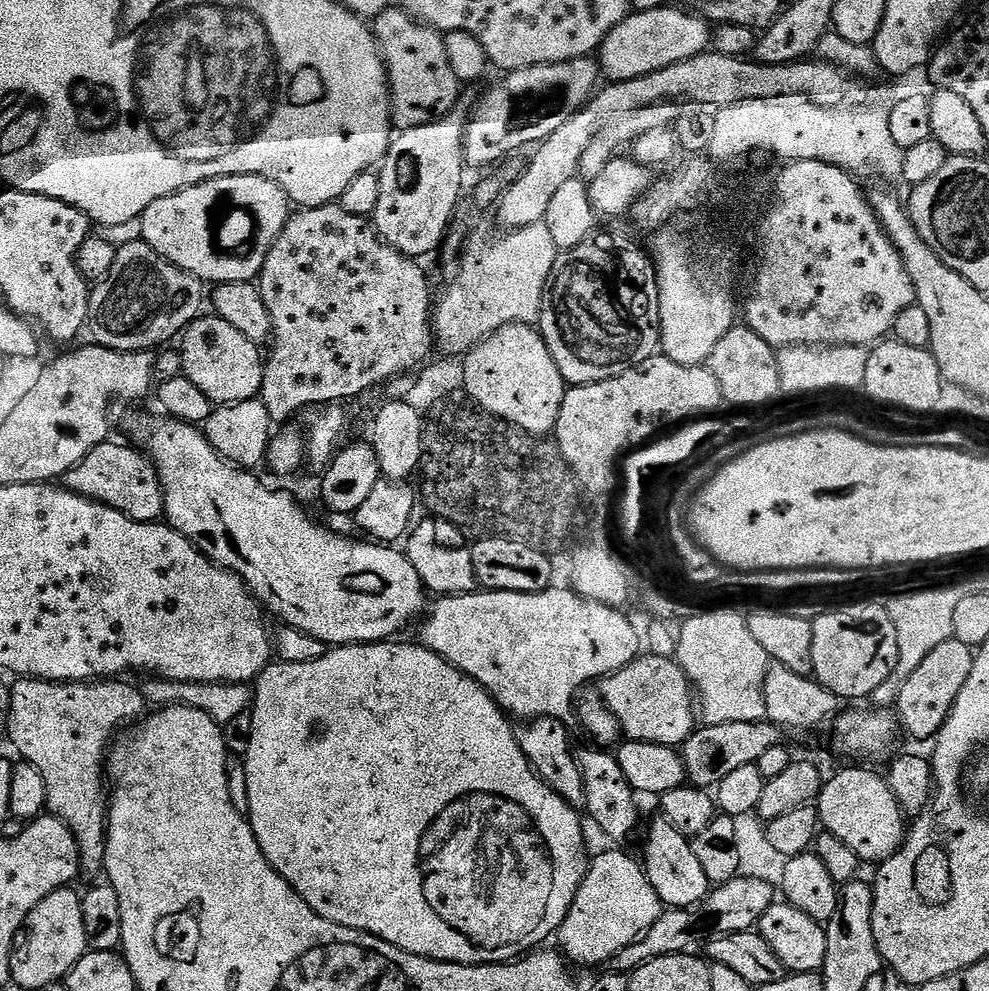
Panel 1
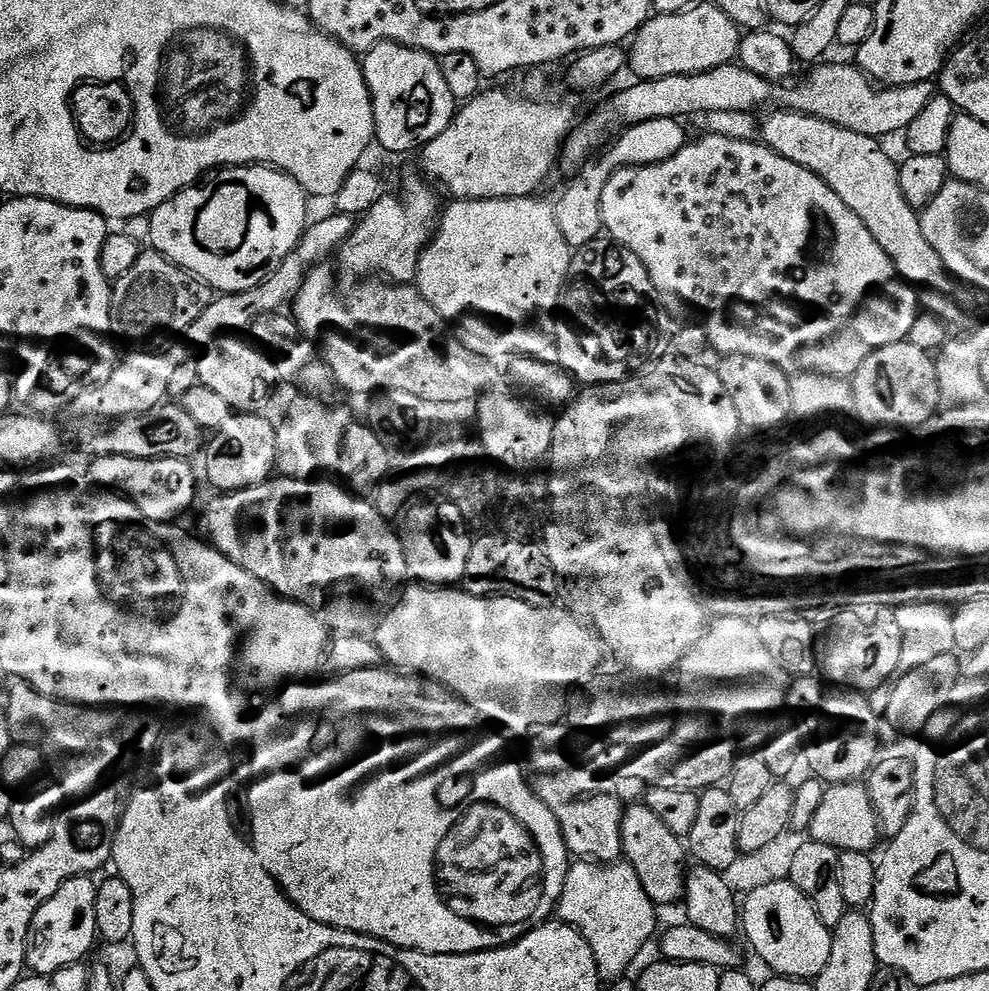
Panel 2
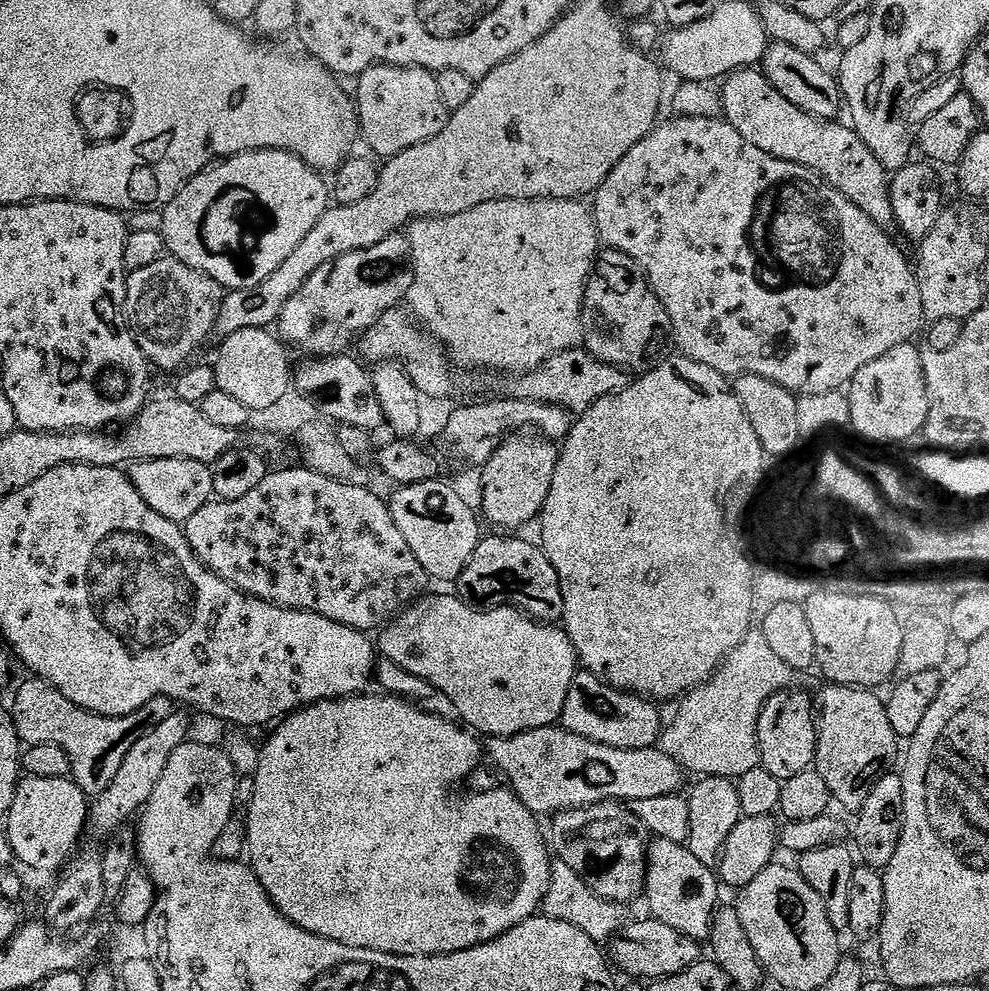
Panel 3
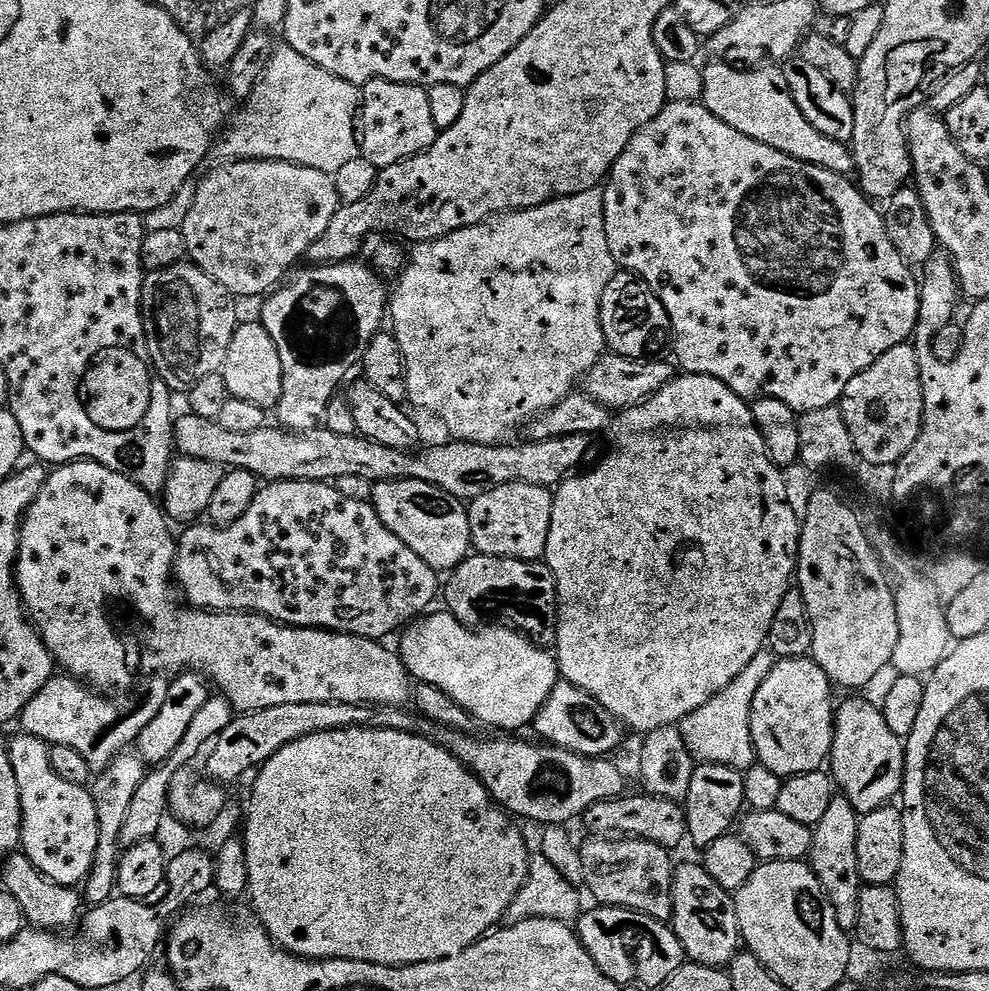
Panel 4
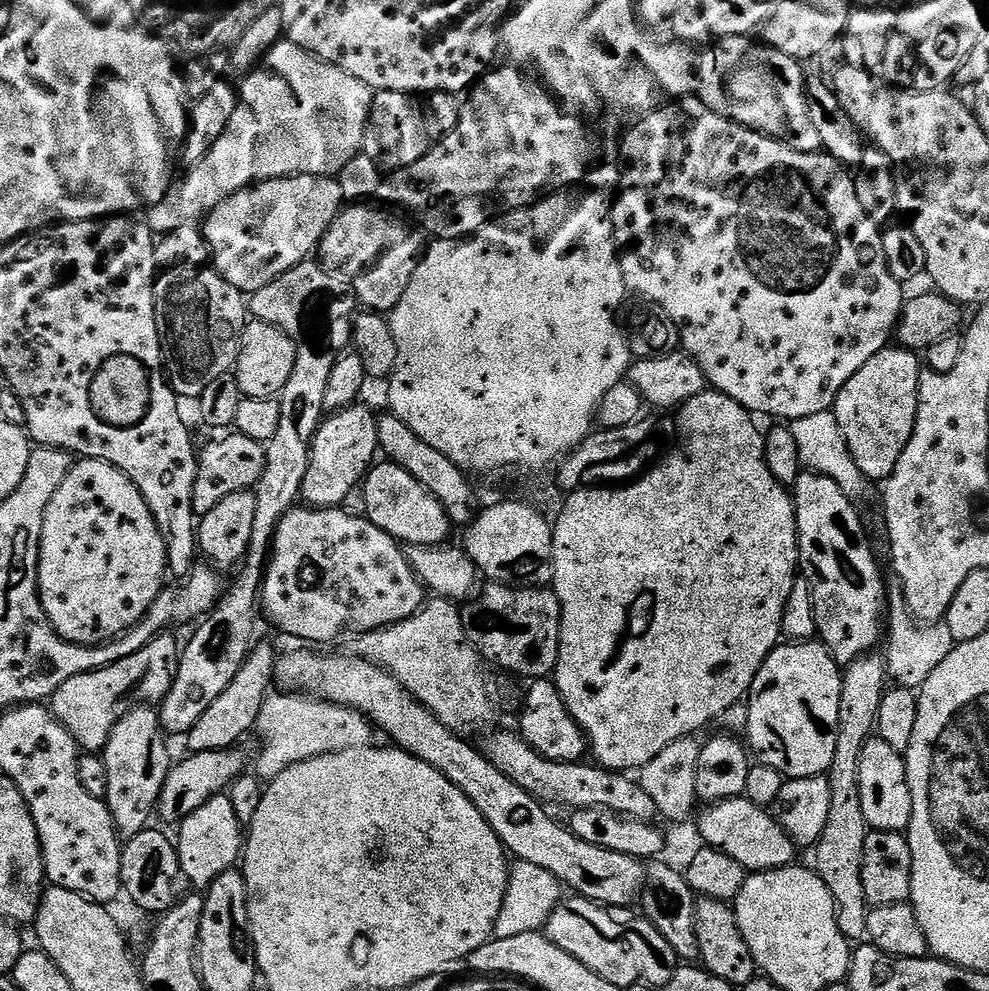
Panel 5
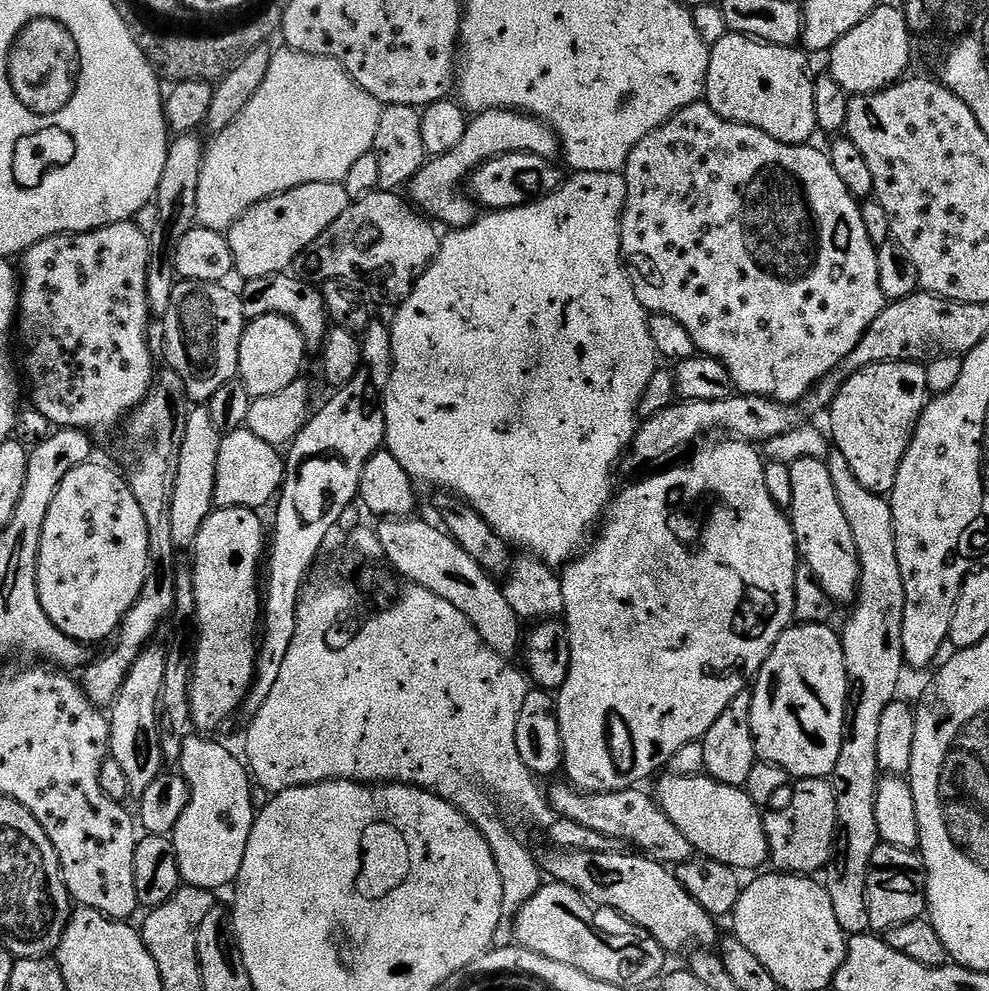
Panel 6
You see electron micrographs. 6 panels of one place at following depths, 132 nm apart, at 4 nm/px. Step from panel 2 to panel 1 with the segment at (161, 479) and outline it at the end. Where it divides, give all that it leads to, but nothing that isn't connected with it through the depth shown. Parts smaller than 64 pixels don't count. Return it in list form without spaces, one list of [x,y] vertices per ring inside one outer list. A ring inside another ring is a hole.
[[[105,442],[99,444],[94,450],[90,450],[90,454],[86,454],[86,458],[82,458],[82,462],[78,462],[78,466],[74,466],[62,478],[63,487],[69,492],[76,492],[80,496],[97,500],[99,504],[110,506],[143,524],[159,521],[164,516],[164,491],[160,485],[160,475],[155,464],[139,447],[127,448],[124,444],[112,443]]]

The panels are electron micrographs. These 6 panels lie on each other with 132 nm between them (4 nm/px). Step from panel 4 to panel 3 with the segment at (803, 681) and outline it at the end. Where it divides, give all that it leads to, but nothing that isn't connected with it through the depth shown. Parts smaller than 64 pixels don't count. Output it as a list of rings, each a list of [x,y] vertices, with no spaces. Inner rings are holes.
[[[773,698],[761,708],[757,724],[759,767],[770,770],[781,782],[794,778],[794,774],[809,771],[816,762],[816,717],[811,703],[804,700]]]

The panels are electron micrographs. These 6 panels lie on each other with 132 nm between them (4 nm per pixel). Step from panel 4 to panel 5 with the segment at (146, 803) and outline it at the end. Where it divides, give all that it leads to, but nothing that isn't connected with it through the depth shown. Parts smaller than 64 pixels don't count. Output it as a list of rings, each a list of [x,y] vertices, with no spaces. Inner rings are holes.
[[[257,643],[244,659],[242,670],[234,674],[234,682],[218,694],[217,700],[212,703],[206,714],[194,722],[192,729],[186,734],[185,740],[188,750],[193,753],[212,752],[214,749],[235,747],[244,735],[251,733],[258,722],[258,714],[264,705],[264,699],[270,694],[268,686],[274,682],[274,665],[278,659],[278,651],[272,644]]]

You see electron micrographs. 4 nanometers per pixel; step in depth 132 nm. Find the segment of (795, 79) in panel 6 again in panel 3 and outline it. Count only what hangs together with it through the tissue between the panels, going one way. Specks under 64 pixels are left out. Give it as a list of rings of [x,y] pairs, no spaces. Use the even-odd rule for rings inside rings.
[[[741,70],[732,73],[723,81],[724,88],[720,92],[720,101],[724,103],[723,119],[728,121],[750,146],[758,146],[758,150],[766,150],[774,158],[782,158],[786,162],[794,162],[806,166],[820,175],[838,194],[842,194],[870,222],[880,228],[892,230],[897,227],[894,218],[894,206],[890,206],[890,173],[888,169],[874,158],[870,146],[858,138],[856,129],[847,123],[819,120],[816,116],[808,116],[794,102],[786,102],[774,86],[760,70]]]

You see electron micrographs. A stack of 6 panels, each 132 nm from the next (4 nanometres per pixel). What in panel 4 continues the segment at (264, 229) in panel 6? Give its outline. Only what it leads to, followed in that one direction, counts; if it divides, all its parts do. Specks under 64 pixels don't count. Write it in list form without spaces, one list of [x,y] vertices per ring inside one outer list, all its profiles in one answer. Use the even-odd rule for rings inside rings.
[[[233,160],[225,165],[225,168],[214,169],[201,184],[195,185],[196,193],[182,225],[188,251],[187,259],[191,263],[197,264],[206,274],[210,274],[210,278],[214,278],[227,292],[232,293],[233,297],[260,295],[263,297],[265,294],[271,293],[297,267],[295,264],[307,257],[310,246],[314,246],[314,242],[318,242],[318,238],[322,238],[322,234],[326,234],[326,226],[330,226],[330,218],[334,218],[334,214],[341,206],[338,190],[334,190],[334,182],[329,173],[322,170],[310,170],[306,166],[298,166],[281,160]]]

